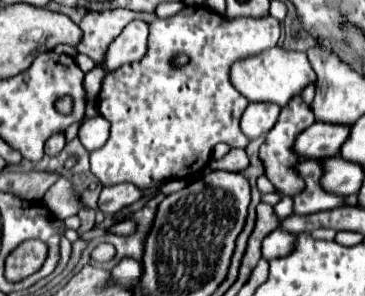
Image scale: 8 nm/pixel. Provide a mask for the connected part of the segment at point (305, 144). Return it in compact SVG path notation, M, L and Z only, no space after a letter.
M314 123L296 137L294 151L302 159L326 159L340 153L340 141L348 137L346 125Z

